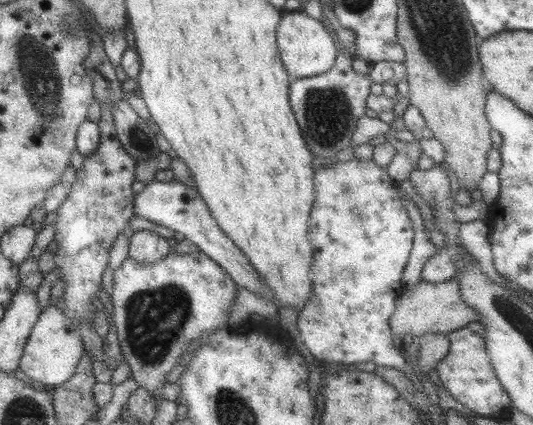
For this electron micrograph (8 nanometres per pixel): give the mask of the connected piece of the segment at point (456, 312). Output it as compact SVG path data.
M455 278L443 283L419 280L414 288L403 291L395 298L394 311L387 319L391 333L400 339L407 333L414 339L426 333L447 334L465 327L471 321L479 322L479 314L459 298L459 280Z

